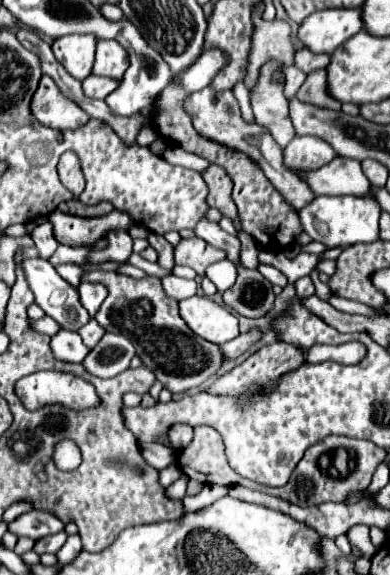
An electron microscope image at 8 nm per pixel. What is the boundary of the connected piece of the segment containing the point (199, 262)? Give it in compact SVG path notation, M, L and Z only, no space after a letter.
M187 238L181 240L175 248L173 248L173 256L175 256L175 264L181 266L191 266L199 276L205 274L205 268L213 262L223 260L227 254L223 250L217 250L213 246L209 246L207 242L203 242L201 238Z

